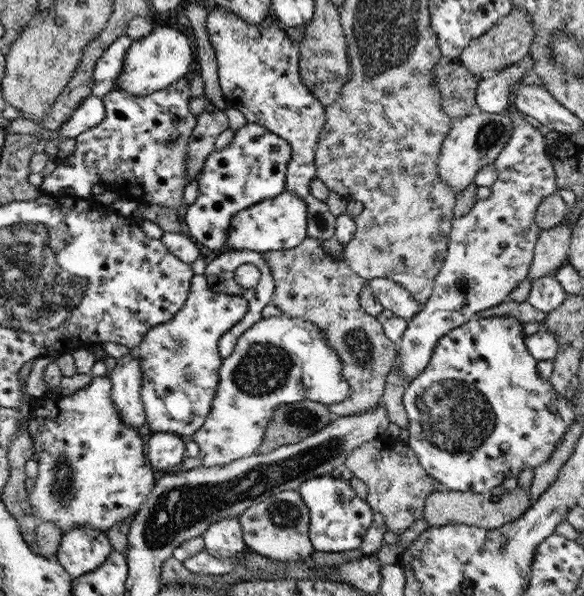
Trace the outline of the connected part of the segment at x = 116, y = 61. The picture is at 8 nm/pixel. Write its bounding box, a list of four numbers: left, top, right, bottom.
[90,34,132,97]

